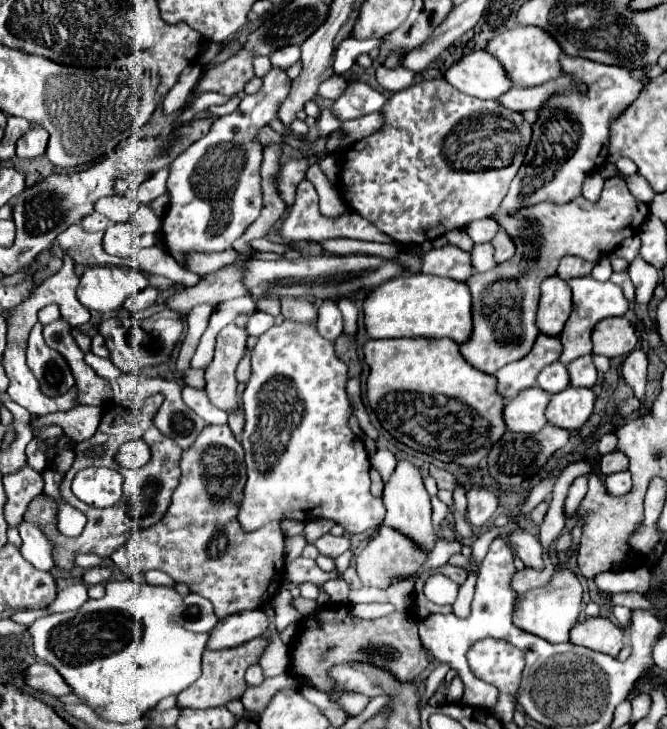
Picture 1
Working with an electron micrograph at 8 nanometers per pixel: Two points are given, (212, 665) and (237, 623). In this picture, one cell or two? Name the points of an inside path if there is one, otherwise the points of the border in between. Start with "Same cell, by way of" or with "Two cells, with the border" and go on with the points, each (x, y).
Two cells, with the border (206, 650), (223, 650), (238, 647), (251, 639), (255, 639), (255, 637), (259, 637), (259, 635), (267, 633)

